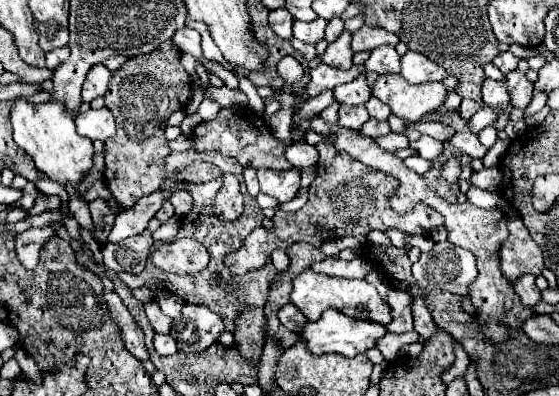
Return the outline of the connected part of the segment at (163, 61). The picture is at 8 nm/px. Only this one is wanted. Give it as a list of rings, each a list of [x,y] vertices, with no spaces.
[[[163,41],[149,55],[131,57],[113,73],[105,93],[105,107],[115,115],[117,133],[105,143],[105,179],[123,207],[135,205],[141,197],[161,187],[161,163],[170,153],[165,138],[167,117],[183,109],[191,94],[192,78],[179,61],[179,49],[173,41]]]

